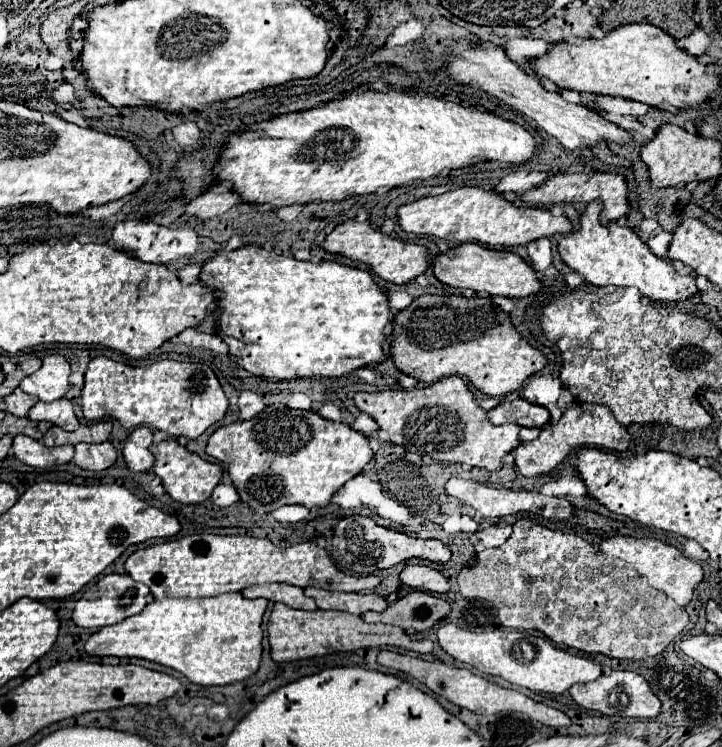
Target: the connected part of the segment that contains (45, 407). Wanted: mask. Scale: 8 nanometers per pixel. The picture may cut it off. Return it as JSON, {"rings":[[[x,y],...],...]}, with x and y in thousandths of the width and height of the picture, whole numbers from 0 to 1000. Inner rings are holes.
{"rings":[[[83,533],[83,535],[75,535],[75,538],[53,538],[50,544],[42,546],[42,554],[39,554],[42,562],[66,562],[72,565],[75,570],[83,570],[94,578],[100,576],[108,576],[108,560],[102,554],[102,546],[100,546],[100,538],[94,533]]]}

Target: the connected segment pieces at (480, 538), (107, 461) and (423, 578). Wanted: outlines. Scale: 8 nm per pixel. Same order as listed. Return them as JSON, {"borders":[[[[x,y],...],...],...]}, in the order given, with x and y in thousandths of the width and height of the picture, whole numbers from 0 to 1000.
{"borders":[[[[676,704],[670,710],[662,710],[659,715],[651,718],[651,726],[659,734],[681,734],[681,731],[695,731],[709,715],[709,704]]],[[[152,592],[141,594],[105,594],[102,618],[114,629],[147,629],[161,618],[161,602]]],[[[568,755],[554,766],[557,782],[573,787],[573,790],[587,790],[587,793],[601,793],[601,795],[618,795],[623,790],[620,776],[607,766],[584,755]]]]}

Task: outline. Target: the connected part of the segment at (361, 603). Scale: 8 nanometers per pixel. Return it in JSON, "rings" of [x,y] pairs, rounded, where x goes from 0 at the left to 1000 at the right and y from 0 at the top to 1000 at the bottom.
{"rings":[[[424,787],[424,798],[438,803],[443,817],[474,817],[485,822],[504,822],[510,817],[529,819],[535,817],[535,803],[524,795],[490,795],[490,793],[454,793],[440,787]]]}

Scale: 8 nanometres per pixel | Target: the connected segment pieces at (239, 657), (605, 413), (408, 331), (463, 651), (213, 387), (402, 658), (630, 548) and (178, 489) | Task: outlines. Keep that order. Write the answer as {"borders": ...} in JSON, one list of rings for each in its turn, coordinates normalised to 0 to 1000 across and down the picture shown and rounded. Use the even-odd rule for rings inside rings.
{"borders":[[[[335,795],[296,801],[224,801],[194,822],[158,838],[139,841],[119,859],[127,878],[180,878],[219,886],[255,902],[266,916],[310,918],[346,908],[363,884],[363,825],[371,806],[343,803]]],[[[792,538],[781,549],[773,565],[762,562],[756,570],[751,570],[742,589],[720,592],[709,602],[709,608],[712,608],[715,627],[723,637],[748,637],[748,635],[759,635],[762,629],[767,629],[795,600],[825,597],[825,600],[837,600],[845,605],[864,605],[870,594],[873,594],[873,581],[850,560],[850,554],[842,546],[828,544],[828,541],[814,541],[814,538]]],[[[579,396],[571,402],[571,407],[560,415],[554,415],[546,426],[546,442],[543,442],[543,482],[548,493],[565,503],[573,503],[582,511],[598,514],[618,503],[643,503],[648,506],[668,527],[676,530],[701,530],[712,522],[720,522],[726,509],[734,506],[740,498],[751,495],[756,490],[756,477],[737,466],[729,455],[720,452],[715,439],[706,434],[704,423],[687,426],[681,418],[679,399],[640,399],[640,396]]],[[[615,835],[607,843],[607,862],[634,886],[645,886],[665,897],[668,902],[693,905],[706,916],[734,921],[740,926],[759,926],[759,929],[778,929],[789,918],[801,913],[820,913],[834,902],[834,894],[823,889],[817,881],[795,878],[784,870],[765,865],[756,854],[717,846],[717,843],[681,843],[681,846],[648,846],[629,835]]],[[[147,477],[125,482],[114,519],[114,554],[122,565],[163,562],[172,573],[205,570],[233,578],[235,584],[258,584],[263,589],[283,581],[294,568],[313,557],[316,533],[294,493],[271,485],[222,482],[211,490],[177,490]]],[[[529,870],[524,876],[524,889],[535,892],[535,894],[546,894],[546,897],[554,897],[554,900],[562,900],[568,905],[573,905],[576,910],[582,910],[584,916],[590,916],[601,929],[609,929],[615,932],[618,937],[623,937],[626,942],[637,945],[637,948],[645,948],[651,953],[659,953],[659,956],[690,956],[690,953],[726,953],[731,956],[737,964],[745,964],[748,969],[756,969],[756,972],[767,972],[767,975],[776,975],[776,972],[789,972],[789,961],[770,950],[770,948],[762,948],[762,945],[753,945],[748,940],[740,940],[737,934],[726,932],[723,926],[715,926],[715,924],[706,924],[706,921],[695,921],[662,902],[654,902],[651,897],[643,897],[643,894],[632,894],[626,889],[612,889],[612,886],[590,886],[584,881],[571,881],[571,878],[562,878],[562,876],[551,876],[551,873],[540,873],[540,870]]],[[[850,718],[850,720],[839,720],[831,728],[831,736],[837,742],[859,747],[864,755],[878,760],[886,771],[895,771],[906,787],[922,793],[934,806],[939,806],[939,811],[950,811],[958,803],[964,784],[972,779],[972,758],[967,752],[950,747],[936,731],[928,731],[909,720]]],[[[227,589],[222,594],[211,594],[208,605],[216,613],[216,618],[213,618],[216,637],[222,637],[235,667],[244,672],[252,672],[252,675],[274,675],[274,672],[288,669],[294,664],[294,656],[302,651],[307,632],[310,632],[305,621],[294,621],[288,616],[280,616],[274,608],[260,605],[244,589]]]]}

